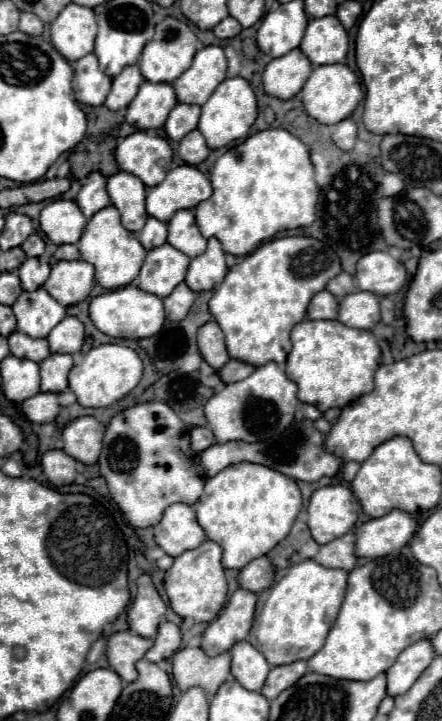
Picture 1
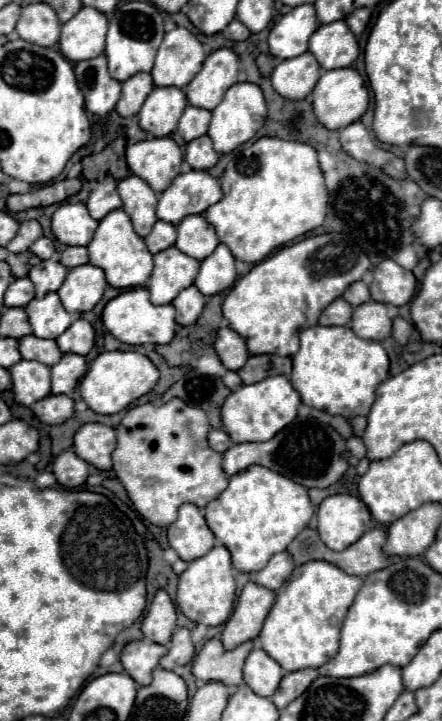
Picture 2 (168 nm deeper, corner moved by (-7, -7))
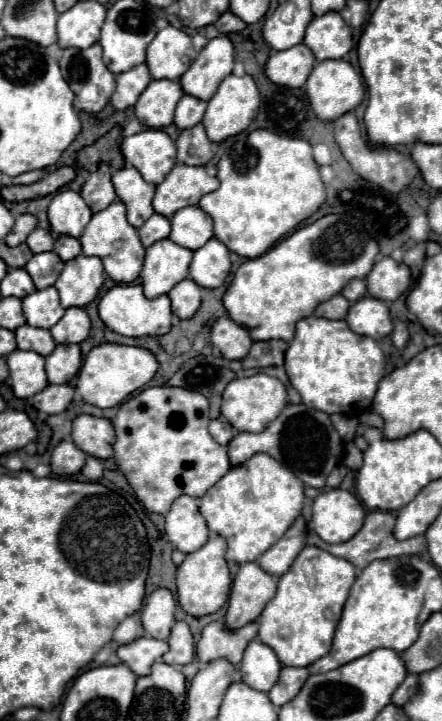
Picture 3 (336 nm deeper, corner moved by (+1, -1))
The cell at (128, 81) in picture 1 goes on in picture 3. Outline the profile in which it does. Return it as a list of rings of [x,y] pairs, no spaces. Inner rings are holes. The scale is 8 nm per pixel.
[[[144,63],[142,65],[136,65],[134,69],[130,69],[126,73],[116,75],[118,87],[116,87],[110,103],[118,111],[124,111],[124,109],[132,107],[138,101],[140,93],[148,87],[150,81],[152,81],[152,75],[150,75],[150,71],[148,71],[148,67]]]

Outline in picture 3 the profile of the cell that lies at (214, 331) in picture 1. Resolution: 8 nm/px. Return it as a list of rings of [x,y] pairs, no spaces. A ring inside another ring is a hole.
[[[220,317],[212,325],[212,345],[218,347],[226,359],[244,359],[252,343],[250,333],[230,317]]]

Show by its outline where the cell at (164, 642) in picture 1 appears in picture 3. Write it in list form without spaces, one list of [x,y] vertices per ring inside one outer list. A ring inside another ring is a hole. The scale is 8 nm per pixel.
[[[176,621],[172,627],[172,633],[168,637],[170,651],[164,653],[162,661],[174,667],[188,665],[194,659],[194,637],[190,633],[190,627],[184,621]]]

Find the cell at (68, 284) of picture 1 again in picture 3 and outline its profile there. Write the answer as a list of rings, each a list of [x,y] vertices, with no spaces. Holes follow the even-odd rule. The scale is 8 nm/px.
[[[80,255],[66,263],[54,287],[60,293],[60,303],[64,309],[84,307],[96,299],[104,279],[100,257]]]

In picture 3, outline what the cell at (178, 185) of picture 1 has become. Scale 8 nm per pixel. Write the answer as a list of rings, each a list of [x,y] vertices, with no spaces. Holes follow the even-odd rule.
[[[176,163],[166,179],[156,187],[154,211],[172,217],[178,209],[198,205],[200,197],[218,189],[218,179],[210,177],[204,167],[190,167]]]

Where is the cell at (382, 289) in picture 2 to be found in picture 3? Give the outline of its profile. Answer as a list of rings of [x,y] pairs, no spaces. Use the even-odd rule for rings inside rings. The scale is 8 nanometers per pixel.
[[[380,257],[366,277],[366,287],[380,301],[396,301],[410,287],[410,267],[392,257]]]

